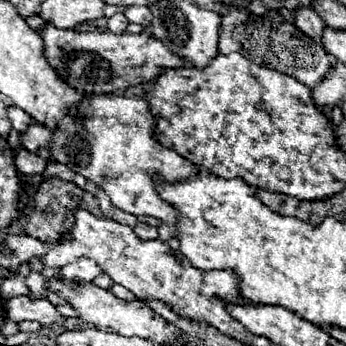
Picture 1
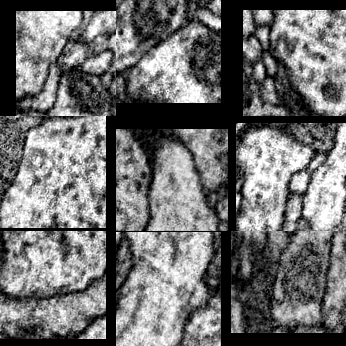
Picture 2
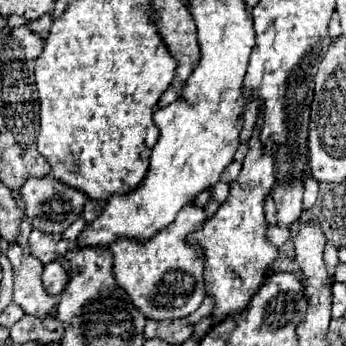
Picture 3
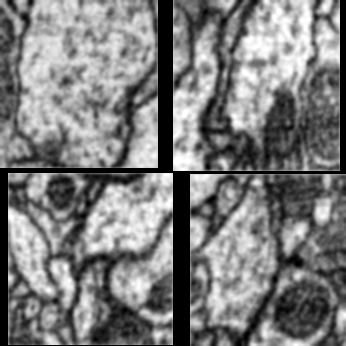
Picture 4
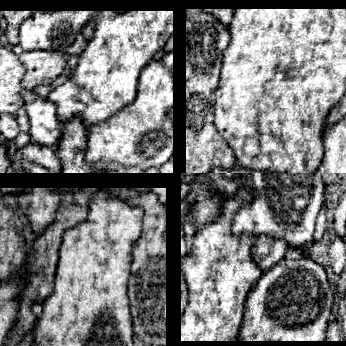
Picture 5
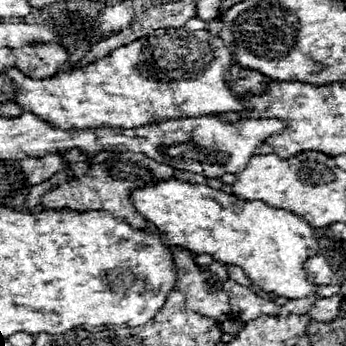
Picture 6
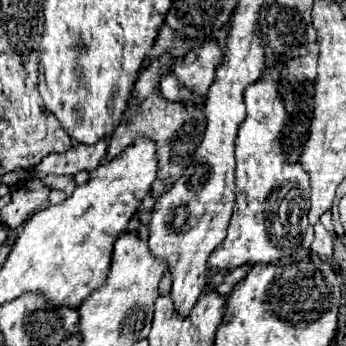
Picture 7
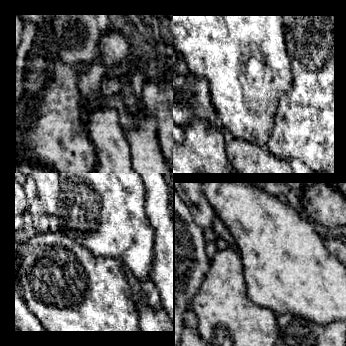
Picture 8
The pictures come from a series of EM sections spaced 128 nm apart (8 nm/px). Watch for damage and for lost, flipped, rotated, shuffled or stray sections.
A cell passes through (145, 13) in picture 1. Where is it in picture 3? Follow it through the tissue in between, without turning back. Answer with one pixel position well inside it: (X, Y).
(45, 246)

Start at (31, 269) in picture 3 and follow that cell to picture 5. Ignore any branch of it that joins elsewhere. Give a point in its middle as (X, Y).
(2, 72)

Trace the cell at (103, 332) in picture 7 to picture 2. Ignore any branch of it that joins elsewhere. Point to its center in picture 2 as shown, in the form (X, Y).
(194, 73)

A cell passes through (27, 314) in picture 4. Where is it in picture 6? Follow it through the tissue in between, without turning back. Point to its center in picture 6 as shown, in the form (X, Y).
(326, 309)

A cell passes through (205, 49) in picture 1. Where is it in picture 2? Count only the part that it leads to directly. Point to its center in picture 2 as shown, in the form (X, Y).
(82, 101)

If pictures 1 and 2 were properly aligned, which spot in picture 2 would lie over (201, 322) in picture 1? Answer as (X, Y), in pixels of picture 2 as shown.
(260, 282)

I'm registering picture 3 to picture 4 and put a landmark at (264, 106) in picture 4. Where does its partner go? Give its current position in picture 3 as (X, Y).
(273, 106)

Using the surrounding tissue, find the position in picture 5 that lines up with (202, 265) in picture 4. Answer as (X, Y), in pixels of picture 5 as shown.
(191, 262)

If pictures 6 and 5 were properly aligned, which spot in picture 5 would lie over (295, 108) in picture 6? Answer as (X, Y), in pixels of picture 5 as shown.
(217, 308)

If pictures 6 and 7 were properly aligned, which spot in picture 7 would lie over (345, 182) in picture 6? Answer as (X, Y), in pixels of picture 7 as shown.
(129, 337)

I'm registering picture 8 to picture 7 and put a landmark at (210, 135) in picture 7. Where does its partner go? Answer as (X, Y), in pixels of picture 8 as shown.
(155, 154)

